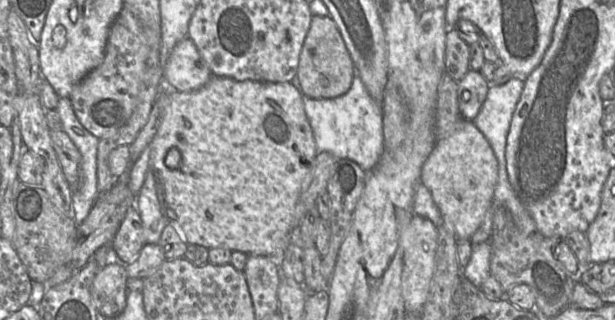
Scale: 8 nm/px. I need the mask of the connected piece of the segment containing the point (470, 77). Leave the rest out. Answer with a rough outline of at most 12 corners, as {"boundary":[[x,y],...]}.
{"boundary":[[469,69],[458,81],[461,115],[473,121],[490,83]]}

